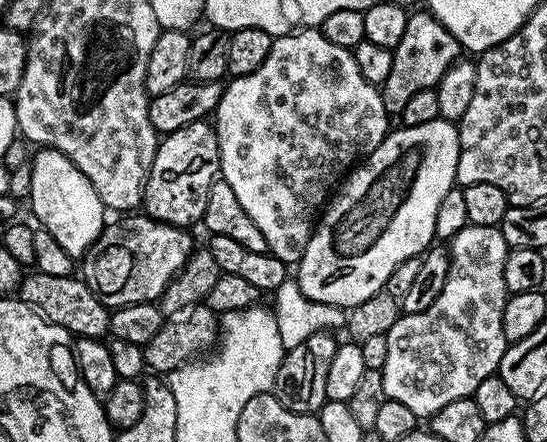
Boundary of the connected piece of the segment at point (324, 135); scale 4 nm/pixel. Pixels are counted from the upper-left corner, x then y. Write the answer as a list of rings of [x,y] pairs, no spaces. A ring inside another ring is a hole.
[[[301,28],[291,34],[279,35],[273,41],[270,56],[266,56],[262,68],[249,74],[233,77],[231,81],[232,83],[229,81],[225,85],[224,95],[214,115],[218,152],[220,153],[219,177],[226,184],[230,184],[234,196],[238,196],[238,204],[242,204],[242,208],[246,208],[246,216],[250,216],[250,220],[254,220],[254,224],[258,224],[262,236],[266,236],[268,253],[286,264],[299,263],[302,252],[306,252],[306,244],[310,244],[314,223],[317,221],[322,207],[331,199],[334,191],[344,181],[349,171],[372,154],[374,148],[378,148],[378,144],[382,144],[382,140],[390,133],[390,125],[388,126],[390,115],[384,107],[383,93],[377,87],[371,86],[366,80],[366,76],[362,76],[362,72],[358,72],[356,55],[353,51],[338,48],[338,44],[330,44],[330,40],[326,40],[326,36],[316,28]]]

